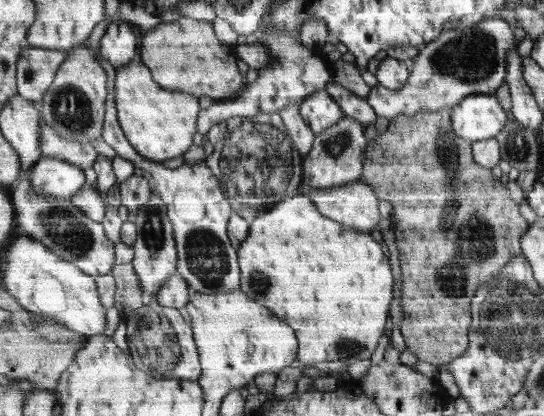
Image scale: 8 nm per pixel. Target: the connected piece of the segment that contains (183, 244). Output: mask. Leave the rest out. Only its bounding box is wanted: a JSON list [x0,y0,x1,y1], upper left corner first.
[87,20,242,296]

